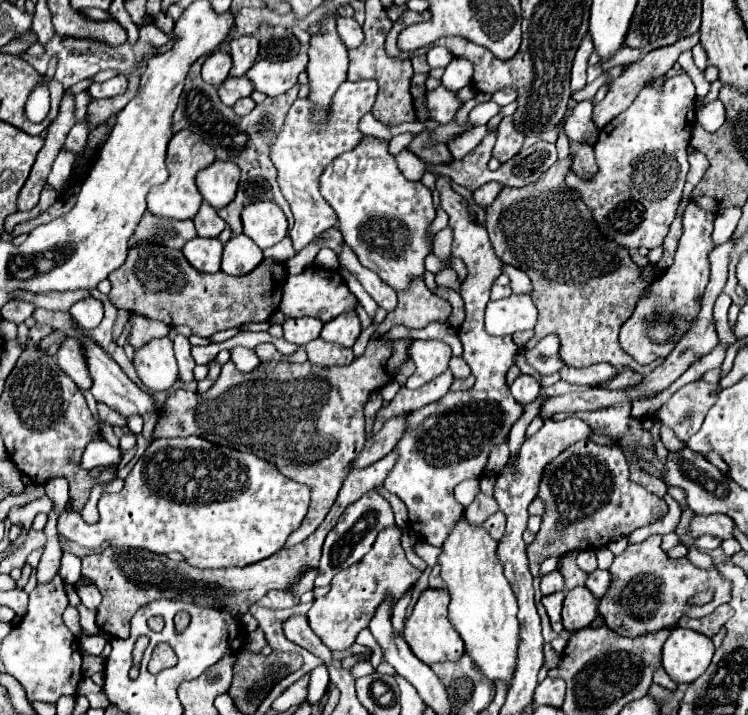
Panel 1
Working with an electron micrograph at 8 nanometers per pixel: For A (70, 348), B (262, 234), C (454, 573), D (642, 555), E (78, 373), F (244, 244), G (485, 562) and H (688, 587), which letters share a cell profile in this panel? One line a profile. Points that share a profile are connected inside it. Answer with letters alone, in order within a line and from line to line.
A E
B
C G
D H
F

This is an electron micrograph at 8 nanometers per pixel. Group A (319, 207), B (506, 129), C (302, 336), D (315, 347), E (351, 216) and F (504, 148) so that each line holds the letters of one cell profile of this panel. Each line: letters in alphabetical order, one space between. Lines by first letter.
A
B F
C
D
E

